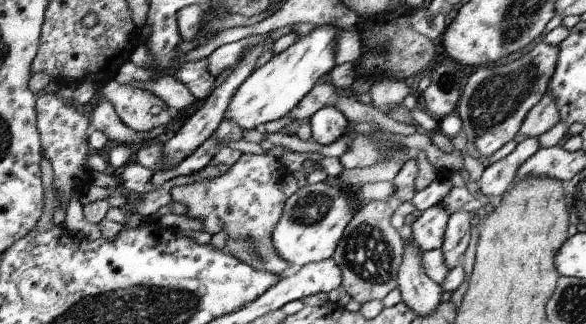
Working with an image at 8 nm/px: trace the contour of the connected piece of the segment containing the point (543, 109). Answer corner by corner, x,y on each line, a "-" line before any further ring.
547,92
527,113
519,133
537,138
541,134
545,134
547,130
551,130
556,124
559,124
560,120
558,104
549,92

